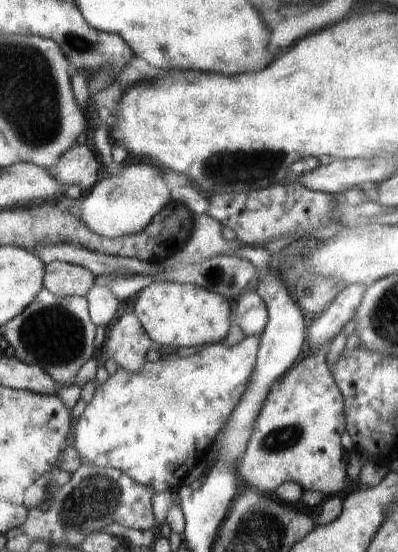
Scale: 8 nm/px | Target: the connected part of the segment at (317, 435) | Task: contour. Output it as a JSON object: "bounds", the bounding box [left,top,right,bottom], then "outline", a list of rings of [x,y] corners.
{"bounds":[236,336,347,496],"outline":[[[335,336],[322,344],[317,352],[297,361],[267,393],[256,416],[245,450],[236,462],[236,475],[247,486],[270,493],[283,482],[296,482],[303,490],[319,492],[324,496],[339,495],[345,488],[347,460],[341,446],[341,434],[345,432],[344,400],[342,391],[326,363],[326,355],[334,339]]]}

